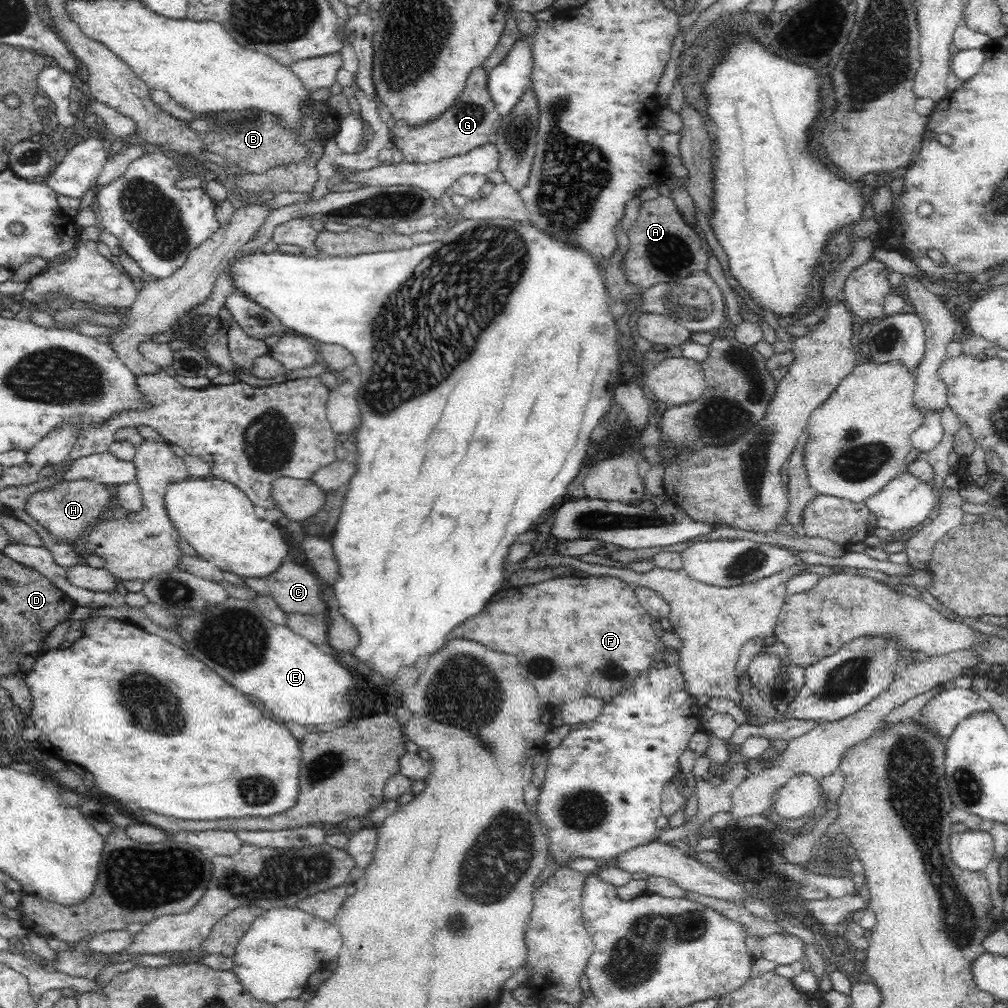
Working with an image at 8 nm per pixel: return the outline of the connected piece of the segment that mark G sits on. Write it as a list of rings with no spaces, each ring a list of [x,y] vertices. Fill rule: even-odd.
[[[477,66],[469,72],[462,94],[445,111],[425,123],[411,125],[402,119],[394,120],[391,128],[393,142],[400,147],[405,161],[438,162],[442,158],[463,156],[488,143],[491,134],[496,134],[499,112],[489,92],[489,71]]]

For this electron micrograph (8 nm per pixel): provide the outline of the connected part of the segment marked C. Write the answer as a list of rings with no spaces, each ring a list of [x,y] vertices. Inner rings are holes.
[[[298,564],[283,566],[264,579],[243,579],[258,595],[272,597],[287,614],[324,617],[328,610],[322,599],[322,583]]]

